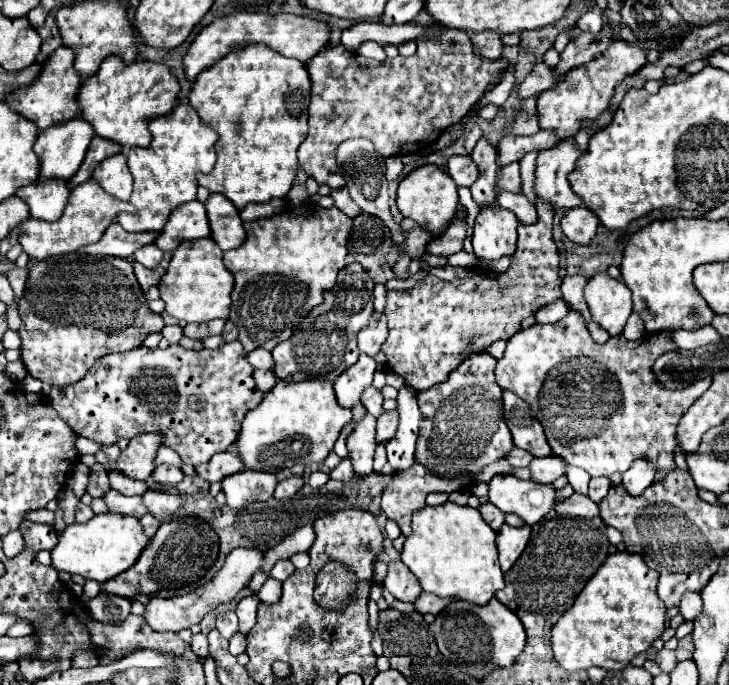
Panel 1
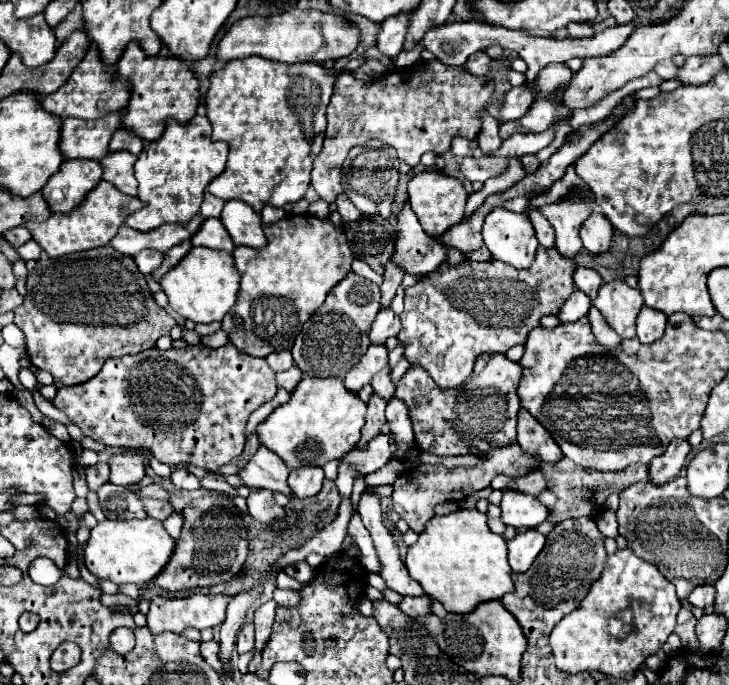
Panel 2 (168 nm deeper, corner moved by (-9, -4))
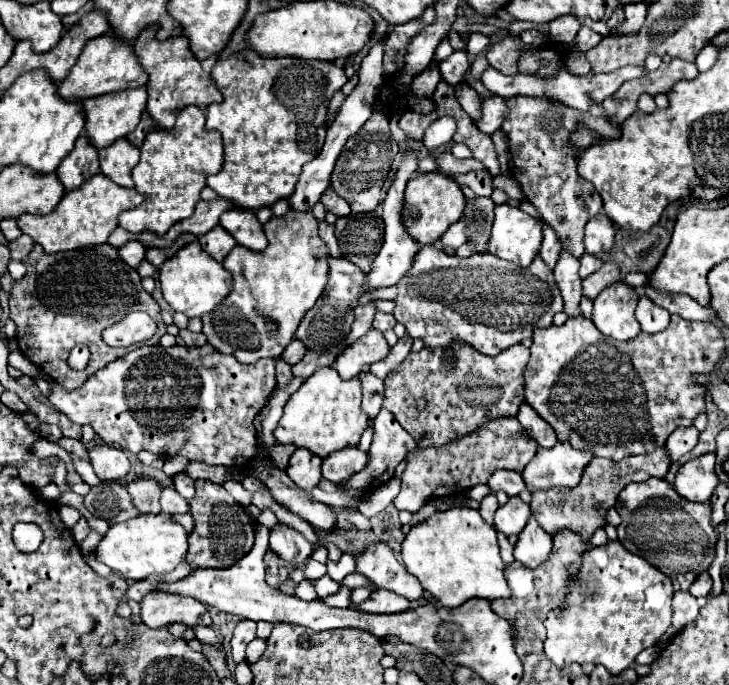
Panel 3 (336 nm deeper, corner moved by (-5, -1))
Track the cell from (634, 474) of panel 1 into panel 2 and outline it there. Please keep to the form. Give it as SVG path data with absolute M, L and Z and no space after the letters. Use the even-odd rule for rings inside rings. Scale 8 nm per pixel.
M674 439L666 447L664 455L658 455L656 459L650 461L650 465L648 465L648 481L656 483L656 485L672 481L680 473L680 469L684 467L688 453L690 453L688 441L686 439Z

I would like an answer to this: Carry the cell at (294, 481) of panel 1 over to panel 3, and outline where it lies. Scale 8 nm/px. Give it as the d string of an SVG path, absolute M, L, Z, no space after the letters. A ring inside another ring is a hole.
M298 448L292 458L290 458L290 466L288 466L288 476L292 478L292 482L296 486L300 486L302 490L312 490L318 486L322 474L320 474L320 466L322 460L320 456L312 456L312 452Z

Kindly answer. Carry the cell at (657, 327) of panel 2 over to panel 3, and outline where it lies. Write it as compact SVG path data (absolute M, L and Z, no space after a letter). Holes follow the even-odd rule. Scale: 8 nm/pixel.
M640 296L640 300L638 300L636 318L638 318L642 330L648 332L648 334L662 332L662 330L668 326L668 322L670 322L668 310L656 306L656 304L654 304L650 298L646 298L646 296Z

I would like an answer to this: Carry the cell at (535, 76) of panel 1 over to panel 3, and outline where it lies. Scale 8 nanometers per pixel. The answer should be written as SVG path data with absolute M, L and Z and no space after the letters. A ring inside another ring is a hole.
M490 96L486 100L482 100L482 116L480 120L476 120L474 124L478 126L480 132L484 134L494 134L496 130L500 130L500 124L504 120L504 116L508 114L508 106L504 102L504 98L500 96Z

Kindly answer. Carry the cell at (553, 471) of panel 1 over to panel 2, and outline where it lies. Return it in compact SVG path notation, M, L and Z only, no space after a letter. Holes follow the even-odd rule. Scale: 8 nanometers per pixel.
M532 471L524 477L518 477L516 483L512 487L506 487L506 489L516 489L516 491L522 491L522 493L530 493L530 495L538 495L546 489L546 483L544 483L544 475L542 471Z

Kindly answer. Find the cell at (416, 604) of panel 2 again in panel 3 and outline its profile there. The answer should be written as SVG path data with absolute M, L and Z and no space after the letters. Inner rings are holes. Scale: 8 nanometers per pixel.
M376 590L370 594L370 598L364 604L350 604L352 608L360 610L360 612L368 612L368 614L398 614L404 612L408 608L408 600L404 596L398 596L394 592L388 590Z

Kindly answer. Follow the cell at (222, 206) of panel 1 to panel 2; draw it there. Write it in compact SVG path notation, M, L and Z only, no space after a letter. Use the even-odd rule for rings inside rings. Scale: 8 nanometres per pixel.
M226 201L224 211L220 215L226 231L230 233L234 245L246 245L260 249L266 245L266 237L262 231L262 221L252 207L240 201Z

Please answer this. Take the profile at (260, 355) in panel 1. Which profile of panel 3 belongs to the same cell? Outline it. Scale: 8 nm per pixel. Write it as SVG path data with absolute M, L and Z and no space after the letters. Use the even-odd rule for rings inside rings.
M292 340L292 342L286 346L286 350L284 350L282 358L284 358L284 360L288 360L290 364L296 364L296 362L300 362L300 360L304 358L304 354L306 354L304 344L302 344L300 340Z

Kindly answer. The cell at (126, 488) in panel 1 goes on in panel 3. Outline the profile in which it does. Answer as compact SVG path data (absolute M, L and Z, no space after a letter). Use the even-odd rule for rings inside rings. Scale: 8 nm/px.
M164 488L160 502L162 502L162 512L168 514L186 514L190 510L188 502L174 488Z

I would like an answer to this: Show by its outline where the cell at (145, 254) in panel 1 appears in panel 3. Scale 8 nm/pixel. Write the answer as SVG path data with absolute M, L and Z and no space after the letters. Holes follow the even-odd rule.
M132 240L132 242L124 244L122 248L118 248L118 254L120 254L120 258L122 258L122 260L124 260L128 266L136 268L136 266L142 262L142 258L144 258L146 248L144 248L140 242Z

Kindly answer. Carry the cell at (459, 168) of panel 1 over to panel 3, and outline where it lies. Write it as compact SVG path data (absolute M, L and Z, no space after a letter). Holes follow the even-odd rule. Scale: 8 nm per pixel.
M442 152L436 156L436 164L438 164L438 172L446 174L446 176L456 176L456 174L466 174L466 172L472 172L472 170L482 170L484 166L474 160L474 158L464 158L464 160L458 160L452 156L452 152Z

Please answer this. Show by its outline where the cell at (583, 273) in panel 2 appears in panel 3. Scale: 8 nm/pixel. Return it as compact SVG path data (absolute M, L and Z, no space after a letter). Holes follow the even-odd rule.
M584 254L584 256L580 258L580 278L590 276L590 274L592 274L592 272L596 272L600 266L602 266L602 260L600 260L598 256Z

